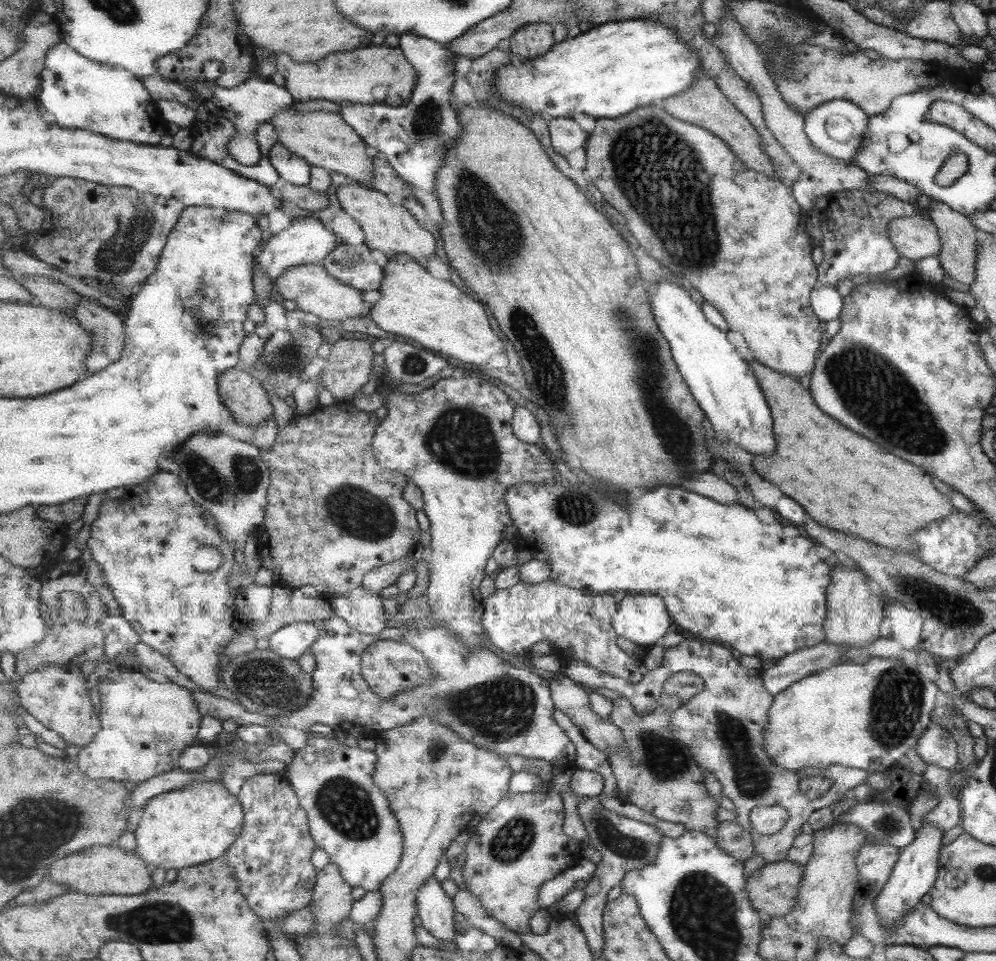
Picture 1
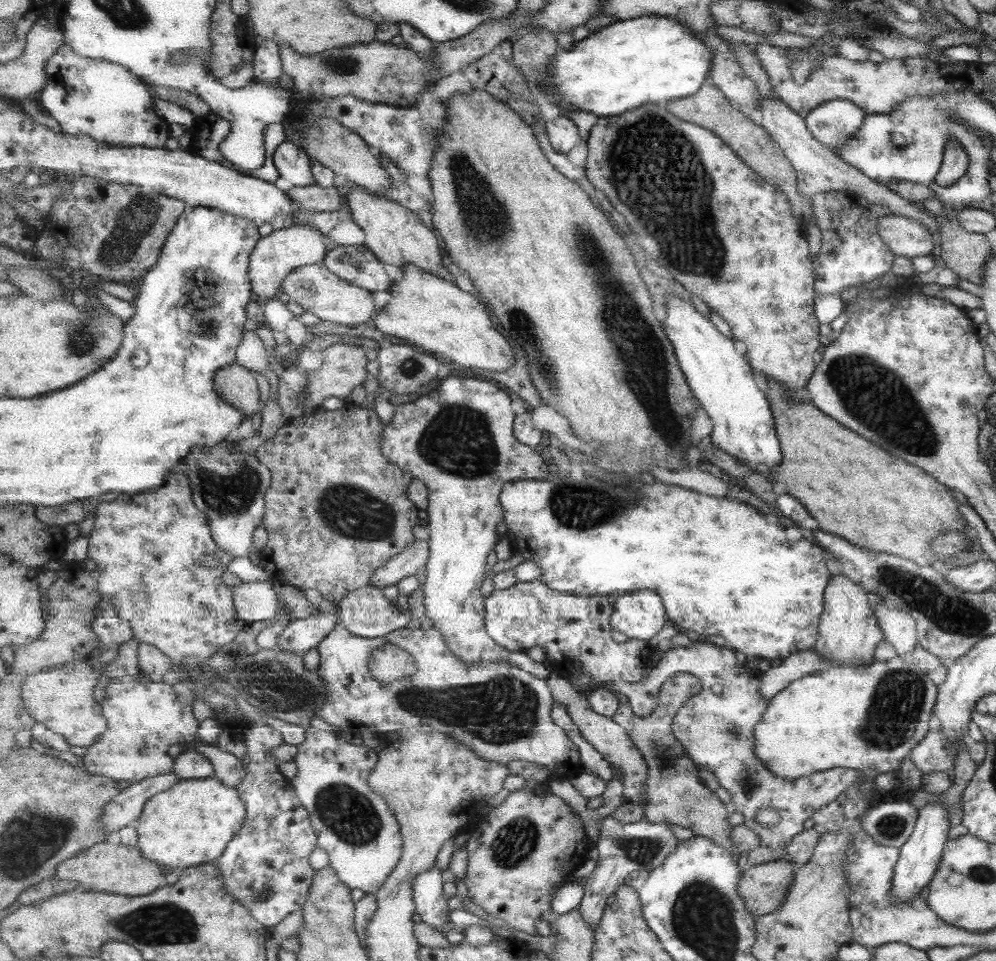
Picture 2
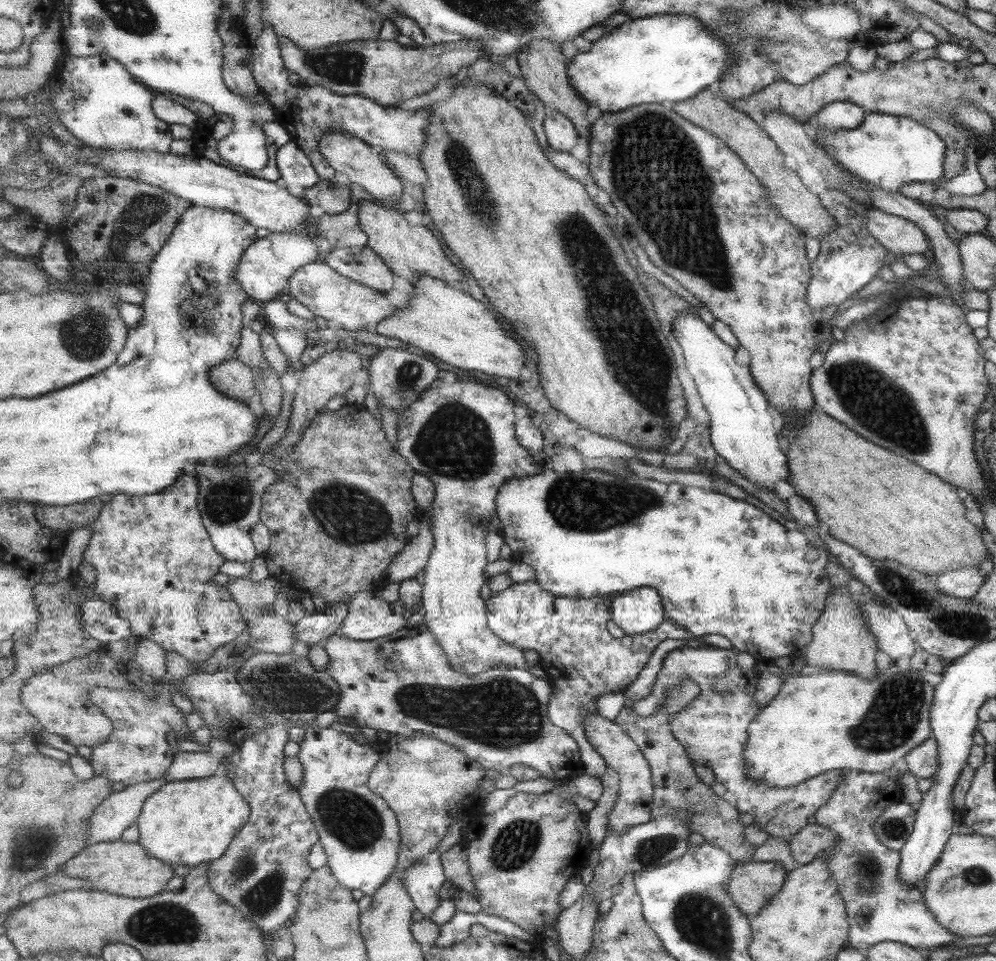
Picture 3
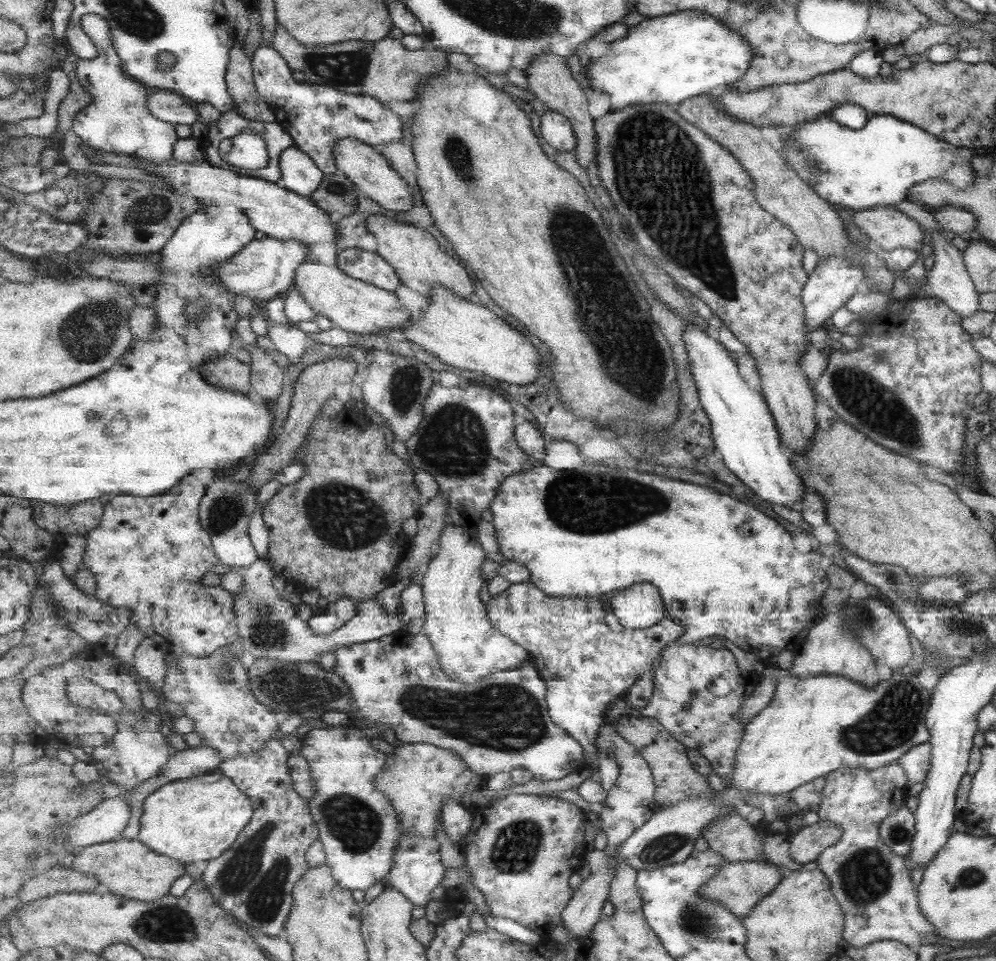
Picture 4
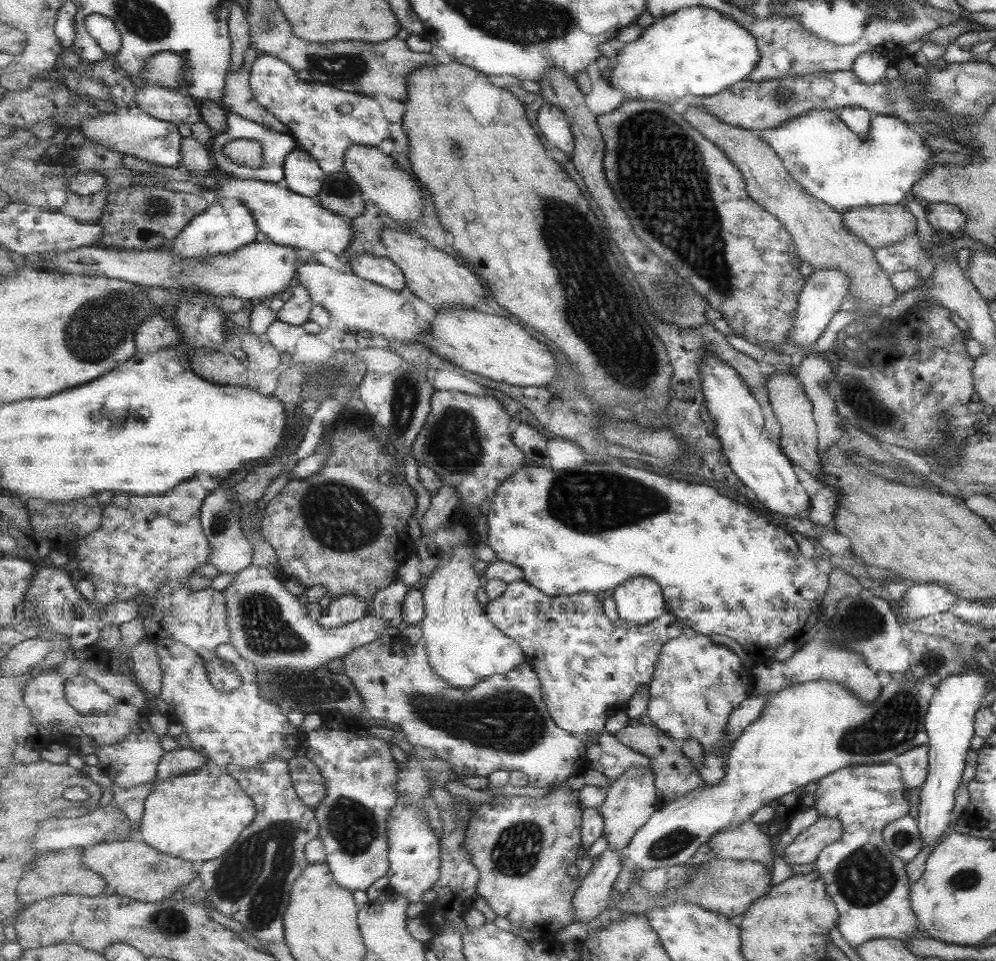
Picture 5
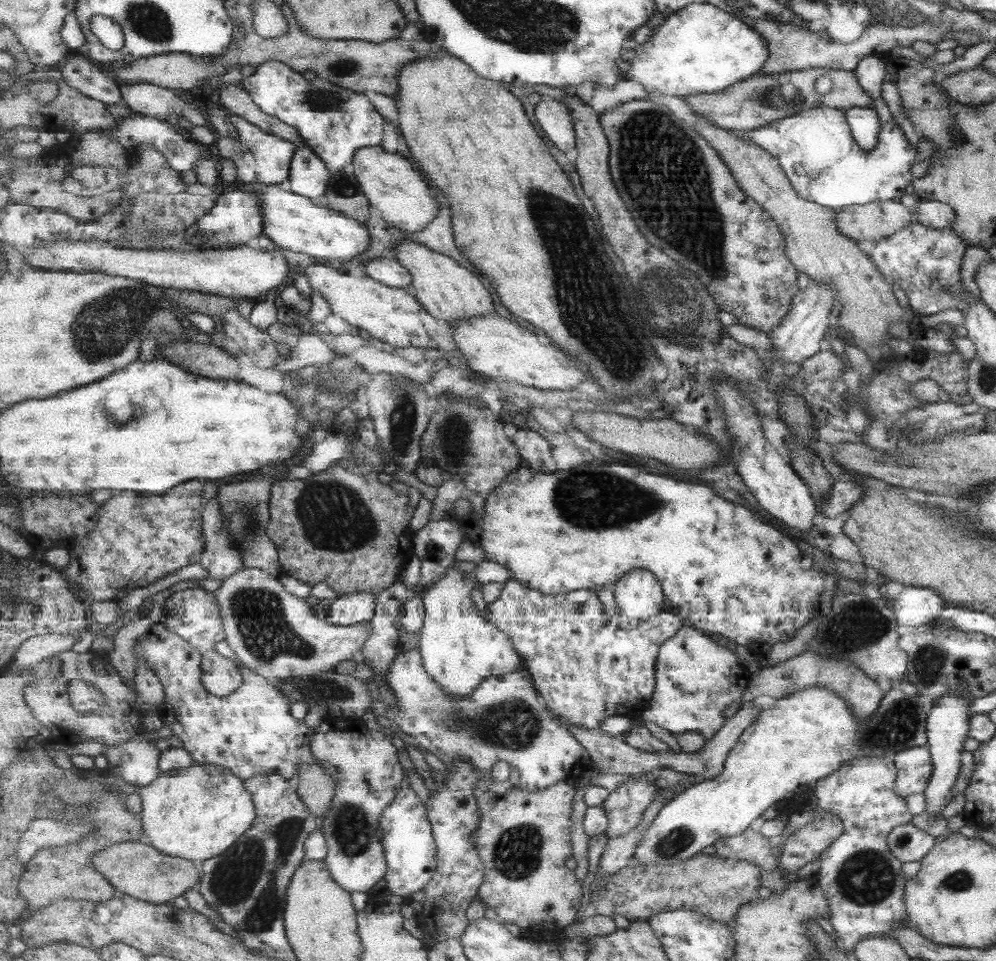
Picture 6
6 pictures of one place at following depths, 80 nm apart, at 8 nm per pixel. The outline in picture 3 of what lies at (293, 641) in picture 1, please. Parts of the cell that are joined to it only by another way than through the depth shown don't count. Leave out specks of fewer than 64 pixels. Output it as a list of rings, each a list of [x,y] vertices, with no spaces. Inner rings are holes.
[[[339,602],[335,605],[336,610],[331,610],[329,614],[315,612],[309,615],[305,613],[294,626],[294,636],[310,649],[341,630],[349,614],[348,603]]]

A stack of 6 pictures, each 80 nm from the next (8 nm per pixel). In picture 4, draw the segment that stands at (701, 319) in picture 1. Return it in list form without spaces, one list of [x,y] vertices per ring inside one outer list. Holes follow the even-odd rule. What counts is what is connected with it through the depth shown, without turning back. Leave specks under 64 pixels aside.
[[[689,323],[684,332],[684,340],[687,350],[689,350],[690,372],[696,382],[700,401],[712,422],[712,435],[716,442],[716,450],[724,458],[725,464],[744,482],[746,486],[753,488],[753,492],[765,503],[779,504],[797,510],[798,503],[803,498],[802,480],[797,478],[793,472],[789,458],[781,454],[779,448],[779,434],[773,424],[773,415],[767,412],[765,400],[761,400],[761,395],[752,391],[751,386],[739,375],[739,368],[735,359],[731,358],[731,353],[717,339],[711,338],[707,331],[696,325]]]

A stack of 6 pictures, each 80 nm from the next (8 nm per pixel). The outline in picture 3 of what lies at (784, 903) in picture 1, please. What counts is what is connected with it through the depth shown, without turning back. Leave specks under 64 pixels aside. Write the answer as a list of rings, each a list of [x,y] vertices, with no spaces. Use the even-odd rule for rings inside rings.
[[[778,862],[739,864],[732,874],[728,891],[744,913],[754,916],[782,890],[786,873],[787,870]]]

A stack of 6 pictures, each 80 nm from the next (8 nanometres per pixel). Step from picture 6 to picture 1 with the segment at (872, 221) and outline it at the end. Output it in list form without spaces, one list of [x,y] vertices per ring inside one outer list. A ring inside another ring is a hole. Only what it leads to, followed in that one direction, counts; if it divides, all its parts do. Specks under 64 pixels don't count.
[[[916,214],[889,223],[887,238],[895,250],[898,250],[900,257],[913,263],[926,257],[936,257],[942,246],[934,224]]]

